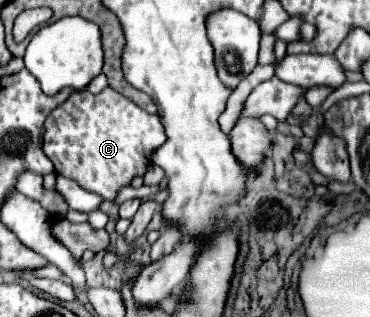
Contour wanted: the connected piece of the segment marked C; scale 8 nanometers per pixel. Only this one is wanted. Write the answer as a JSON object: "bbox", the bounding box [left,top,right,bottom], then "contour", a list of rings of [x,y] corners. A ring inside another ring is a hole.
{"bbox":[43,88,167,200],"contour":[[[105,88],[99,94],[83,90],[73,92],[67,102],[47,116],[43,152],[53,162],[57,174],[75,180],[87,192],[115,200],[123,186],[147,172],[151,154],[165,140],[167,136],[157,114],[143,112],[143,108],[113,88]]]}

